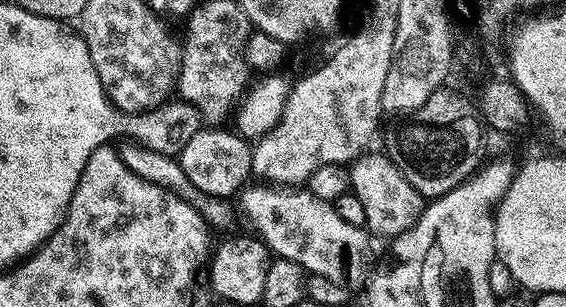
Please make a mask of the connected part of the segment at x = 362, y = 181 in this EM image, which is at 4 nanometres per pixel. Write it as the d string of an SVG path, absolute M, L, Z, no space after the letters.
M361 154L351 163L348 180L351 193L356 194L358 200L362 200L362 208L366 208L367 229L373 235L385 234L388 240L392 240L396 235L409 230L420 219L426 199L400 175L400 169L392 163L391 158L380 154Z

